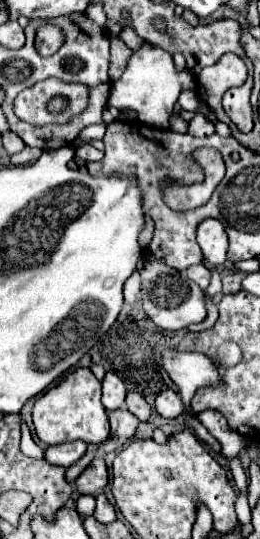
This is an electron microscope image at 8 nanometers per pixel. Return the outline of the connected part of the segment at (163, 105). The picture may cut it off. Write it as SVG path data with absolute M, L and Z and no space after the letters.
M143 41L143 45L129 57L121 79L113 83L108 105L113 105L118 110L133 109L133 111L137 111L137 117L143 119L143 123L157 127L157 129L167 129L169 117L181 95L183 83L195 83L191 71L189 69L179 71L173 63L171 53L167 53L165 49L161 49L157 45Z

